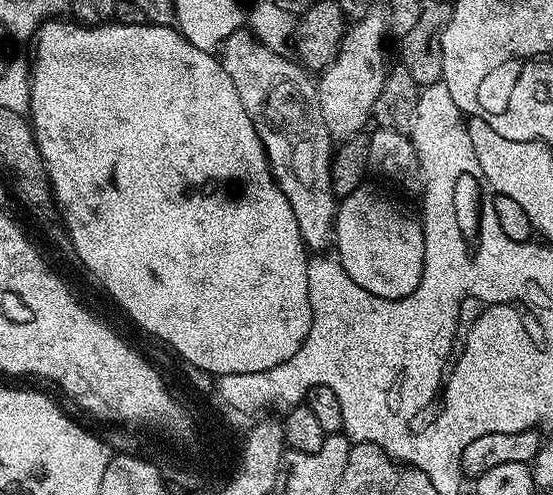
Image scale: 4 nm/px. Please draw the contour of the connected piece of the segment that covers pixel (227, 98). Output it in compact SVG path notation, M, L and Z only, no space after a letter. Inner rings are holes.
M59 17L49 20L39 28L36 34L38 48L34 51L34 63L30 73L30 109L28 118L30 126L34 129L34 140L38 142L38 152L46 166L46 175L50 179L50 189L53 202L58 203L62 210L62 219L66 222L66 231L70 234L70 243L78 254L78 259L102 282L102 287L126 310L126 315L138 327L143 327L150 335L155 335L162 343L167 343L184 362L191 368L207 370L215 377L231 375L232 373L264 373L264 369L276 369L276 365L284 365L288 357L304 345L310 328L310 302L308 301L308 281L306 280L306 264L308 262L308 248L306 242L300 237L300 229L296 225L296 217L292 213L292 205L288 205L288 197L278 188L273 173L270 171L270 162L266 156L264 145L254 128L252 117L248 117L248 109L240 101L240 93L236 93L236 85L232 85L232 77L228 77L221 62L211 52L196 49L182 36L181 31L174 27L161 27L158 23L149 21L140 25L128 25L117 21L107 22L105 25L83 25L77 21L69 21Z

